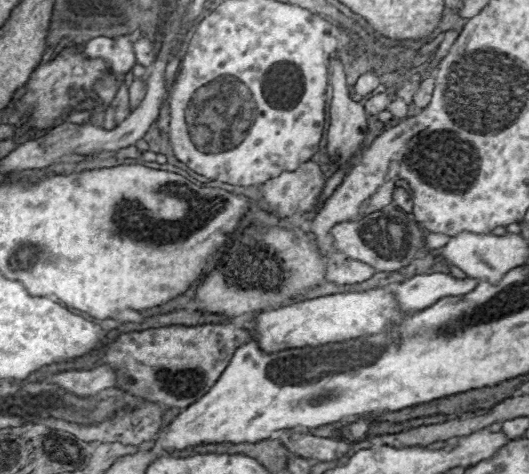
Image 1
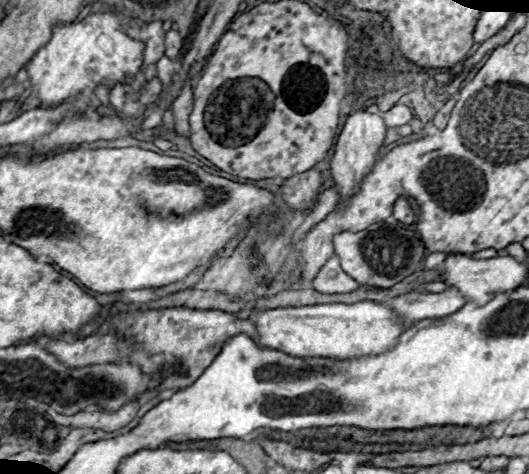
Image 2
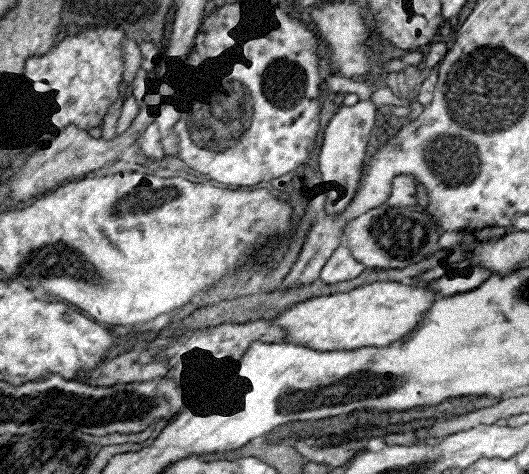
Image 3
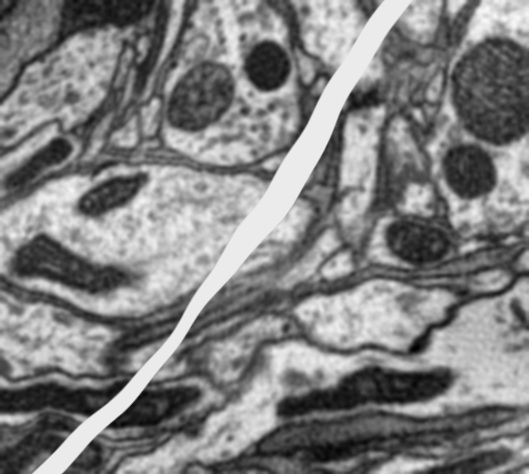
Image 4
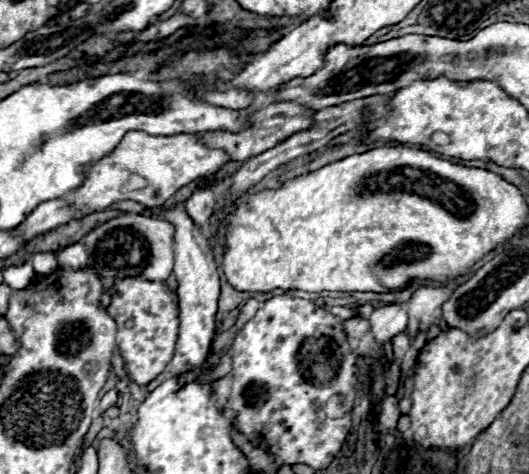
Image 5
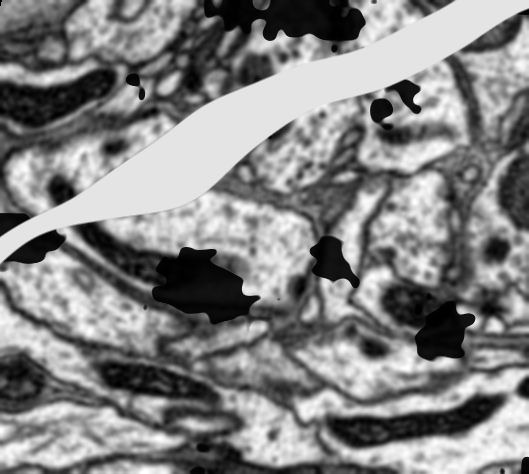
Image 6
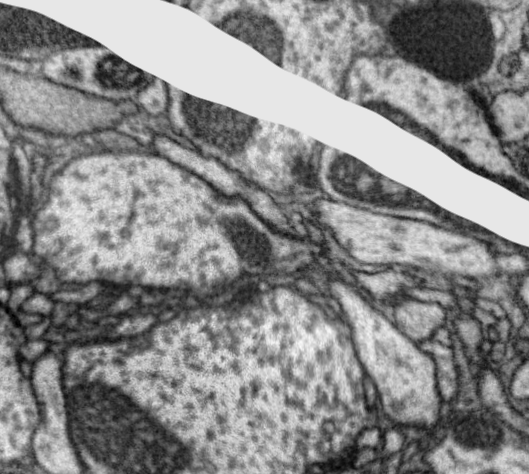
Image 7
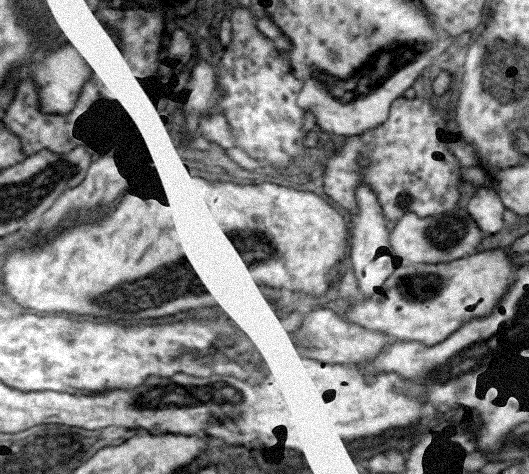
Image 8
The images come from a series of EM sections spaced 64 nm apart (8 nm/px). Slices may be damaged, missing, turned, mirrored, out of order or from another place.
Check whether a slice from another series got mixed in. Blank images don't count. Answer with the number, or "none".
7

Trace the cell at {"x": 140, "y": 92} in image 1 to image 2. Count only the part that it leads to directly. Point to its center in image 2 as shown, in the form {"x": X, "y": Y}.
{"x": 153, "y": 89}

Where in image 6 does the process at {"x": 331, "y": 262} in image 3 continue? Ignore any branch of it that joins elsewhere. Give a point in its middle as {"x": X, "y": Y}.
{"x": 311, "y": 310}

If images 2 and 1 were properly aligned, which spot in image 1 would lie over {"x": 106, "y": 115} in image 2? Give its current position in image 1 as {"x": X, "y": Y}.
{"x": 91, "y": 141}

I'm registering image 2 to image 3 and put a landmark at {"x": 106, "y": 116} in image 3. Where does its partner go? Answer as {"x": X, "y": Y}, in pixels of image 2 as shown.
{"x": 125, "y": 94}

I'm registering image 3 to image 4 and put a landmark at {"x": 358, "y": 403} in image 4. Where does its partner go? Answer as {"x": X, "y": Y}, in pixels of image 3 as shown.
{"x": 354, "y": 398}

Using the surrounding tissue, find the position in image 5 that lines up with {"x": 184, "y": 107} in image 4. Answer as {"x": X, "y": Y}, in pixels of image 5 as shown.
{"x": 331, "y": 348}

